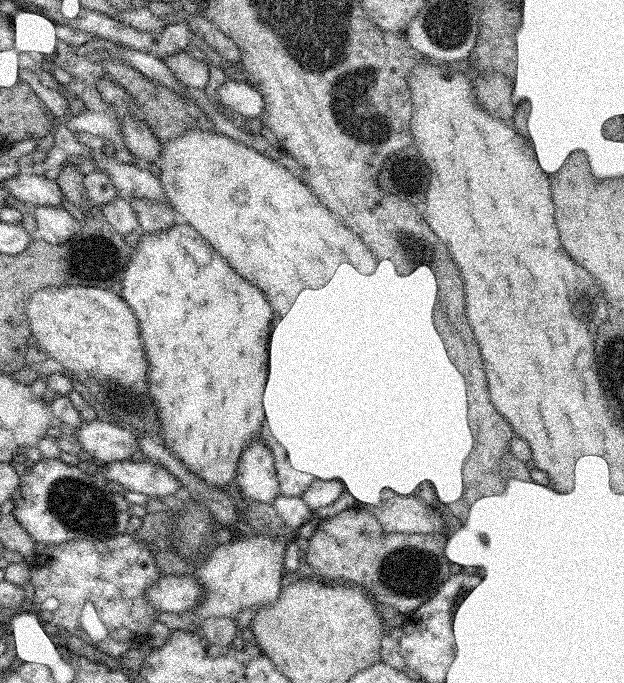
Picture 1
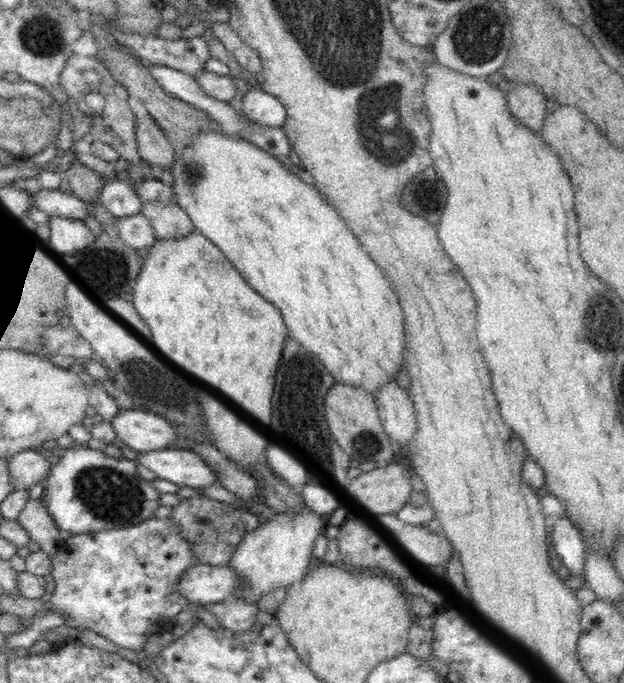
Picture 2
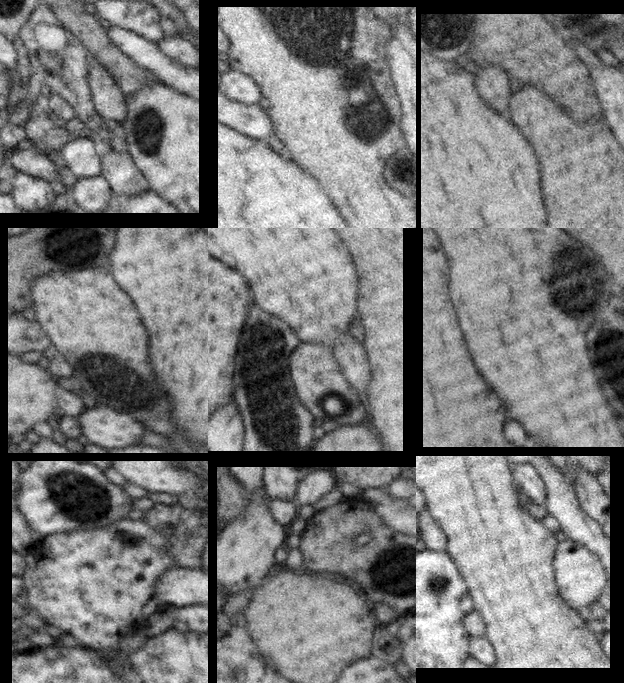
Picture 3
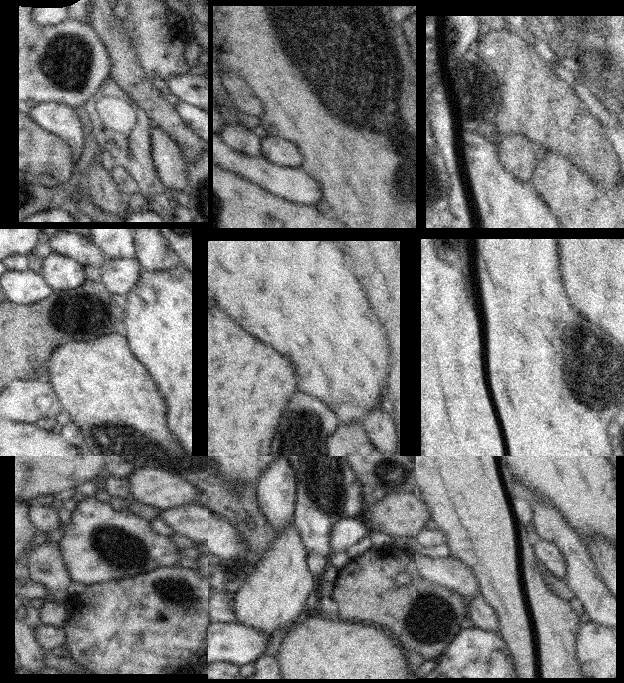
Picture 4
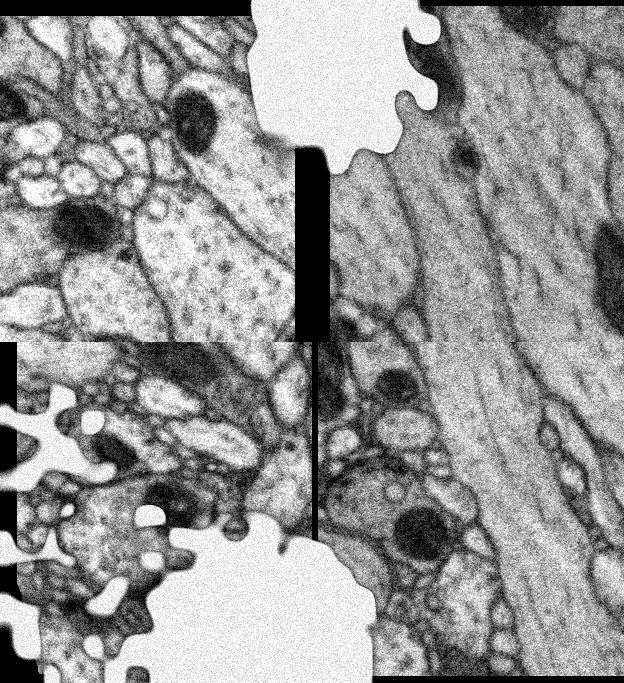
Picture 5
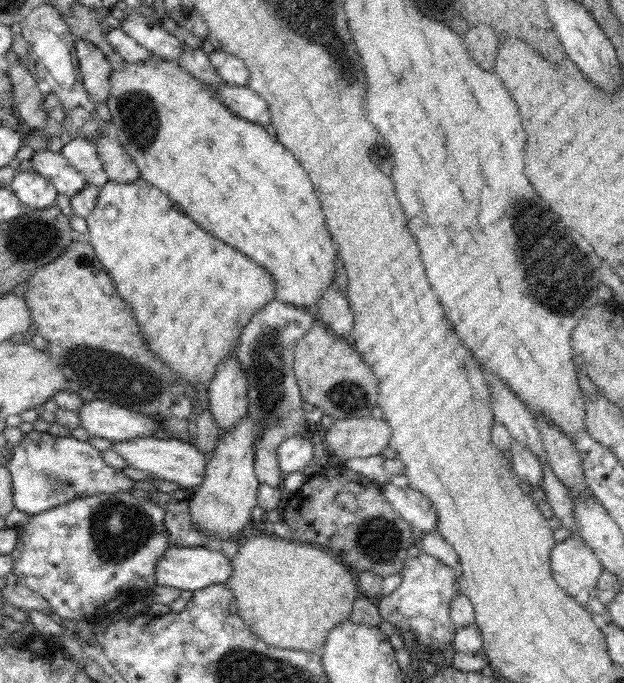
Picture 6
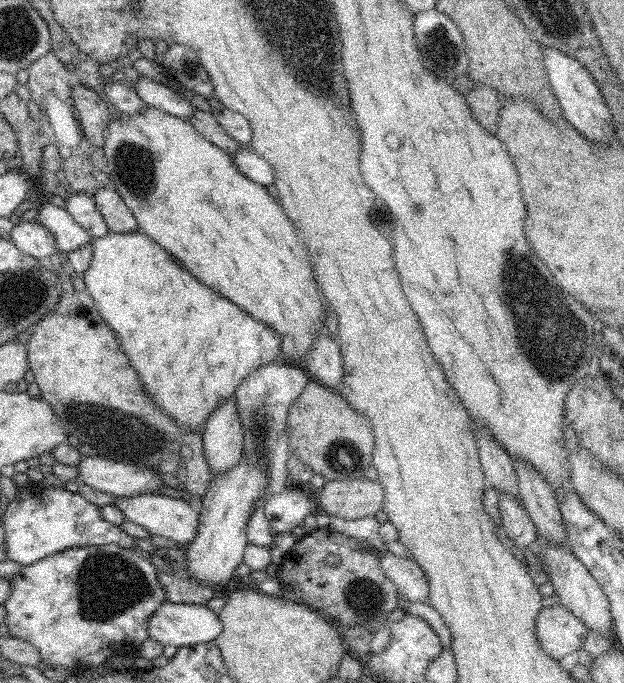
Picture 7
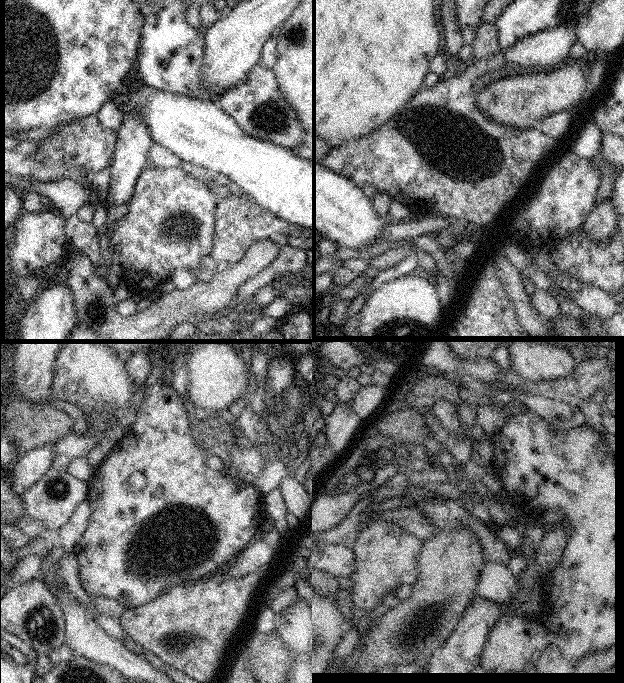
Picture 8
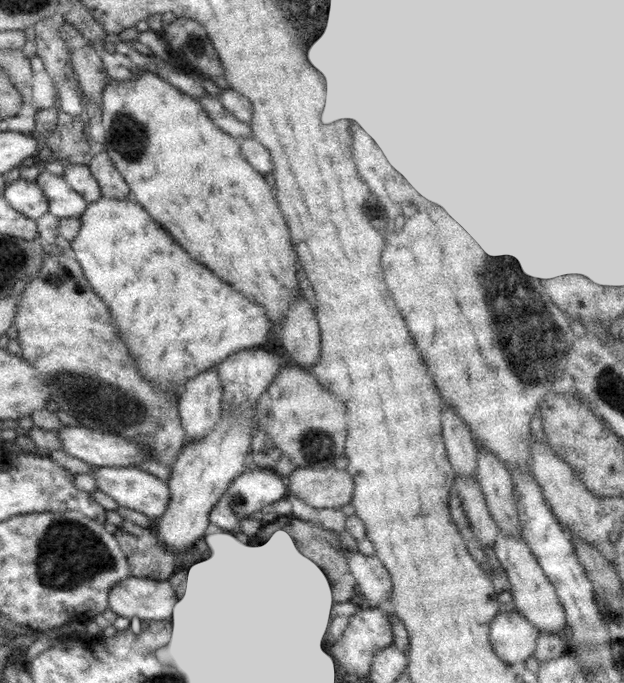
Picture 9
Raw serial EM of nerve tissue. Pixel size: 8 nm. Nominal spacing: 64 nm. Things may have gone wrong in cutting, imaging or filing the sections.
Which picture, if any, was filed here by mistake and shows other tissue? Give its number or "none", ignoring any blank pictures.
8

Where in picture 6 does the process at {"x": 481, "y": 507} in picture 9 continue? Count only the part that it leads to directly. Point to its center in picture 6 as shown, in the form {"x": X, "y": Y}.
{"x": 527, "y": 467}

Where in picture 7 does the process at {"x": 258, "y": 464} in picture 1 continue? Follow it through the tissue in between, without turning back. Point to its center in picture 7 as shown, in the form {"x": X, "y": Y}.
{"x": 222, "y": 437}

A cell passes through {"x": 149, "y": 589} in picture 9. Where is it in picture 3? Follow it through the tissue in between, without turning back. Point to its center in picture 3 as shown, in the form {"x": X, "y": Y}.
{"x": 181, "y": 588}

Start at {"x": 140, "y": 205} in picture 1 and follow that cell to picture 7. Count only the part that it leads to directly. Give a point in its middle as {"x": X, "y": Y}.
{"x": 118, "y": 216}

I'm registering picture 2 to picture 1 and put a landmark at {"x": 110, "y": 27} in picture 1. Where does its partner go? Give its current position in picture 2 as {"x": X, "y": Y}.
{"x": 131, "y": 40}

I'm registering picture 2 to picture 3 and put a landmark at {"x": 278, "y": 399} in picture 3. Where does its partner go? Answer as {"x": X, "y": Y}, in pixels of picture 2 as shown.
{"x": 312, "y": 440}

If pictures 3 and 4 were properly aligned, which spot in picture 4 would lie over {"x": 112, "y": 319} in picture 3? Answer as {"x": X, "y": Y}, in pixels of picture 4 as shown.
{"x": 125, "y": 388}

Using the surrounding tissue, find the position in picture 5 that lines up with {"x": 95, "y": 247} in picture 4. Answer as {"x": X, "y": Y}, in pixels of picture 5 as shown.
{"x": 111, "y": 158}

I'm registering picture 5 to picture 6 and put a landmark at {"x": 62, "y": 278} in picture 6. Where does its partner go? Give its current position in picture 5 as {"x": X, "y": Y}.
{"x": 102, "y": 269}

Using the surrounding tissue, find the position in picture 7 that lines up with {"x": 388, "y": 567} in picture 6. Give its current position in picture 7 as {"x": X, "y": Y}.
{"x": 374, "y": 630}

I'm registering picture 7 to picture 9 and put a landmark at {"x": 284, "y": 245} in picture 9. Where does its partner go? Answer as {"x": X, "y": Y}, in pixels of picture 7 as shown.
{"x": 295, "y": 259}

